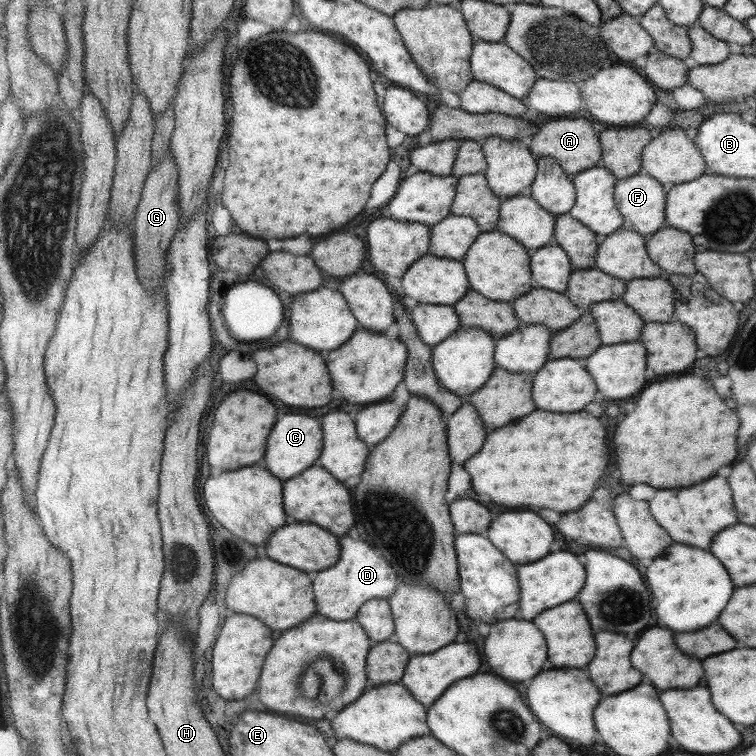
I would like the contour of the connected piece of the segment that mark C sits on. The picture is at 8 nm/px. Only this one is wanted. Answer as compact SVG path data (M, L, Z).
M285 414L271 428L269 438L267 438L265 456L257 464L267 468L279 480L289 480L289 478L301 474L305 468L309 468L315 462L315 458L322 450L321 436L321 426L315 418L303 416L303 414Z

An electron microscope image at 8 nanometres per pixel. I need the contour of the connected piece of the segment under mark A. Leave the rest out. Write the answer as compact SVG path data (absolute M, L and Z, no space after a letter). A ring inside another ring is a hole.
M559 117L542 124L532 136L528 149L531 153L535 152L536 156L551 156L570 177L587 168L598 166L602 151L598 133L593 131L593 124L583 118L568 117Z

